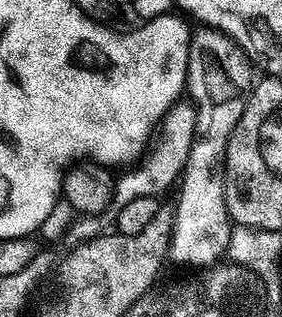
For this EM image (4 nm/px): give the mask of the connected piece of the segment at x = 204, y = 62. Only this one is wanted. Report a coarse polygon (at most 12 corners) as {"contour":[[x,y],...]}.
{"contour":[[221,29],[188,43],[196,134],[178,182],[171,260],[219,262],[234,222],[224,156],[254,88]]}

